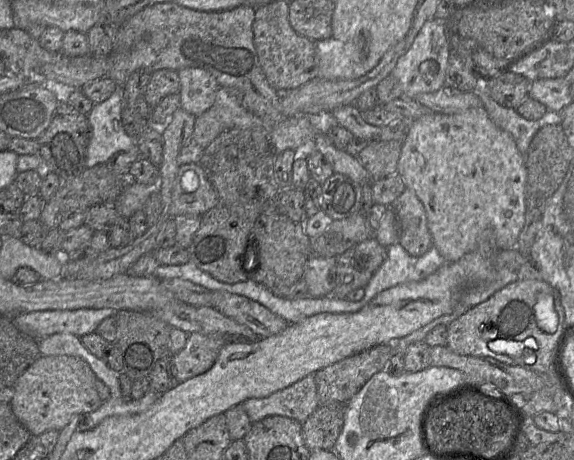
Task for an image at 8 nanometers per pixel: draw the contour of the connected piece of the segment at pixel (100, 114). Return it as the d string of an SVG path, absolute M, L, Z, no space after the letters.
M117 88L104 102L94 104L87 116L91 126L91 142L86 167L107 163L112 156L136 146L135 139L124 130L121 113L124 108L123 88Z

